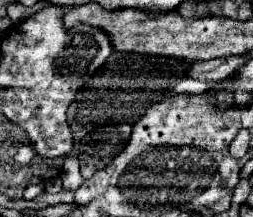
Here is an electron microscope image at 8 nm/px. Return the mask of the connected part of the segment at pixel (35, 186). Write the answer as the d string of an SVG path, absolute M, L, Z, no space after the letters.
M33 177L24 190L23 198L25 200L33 200L44 191L44 184L42 179Z

